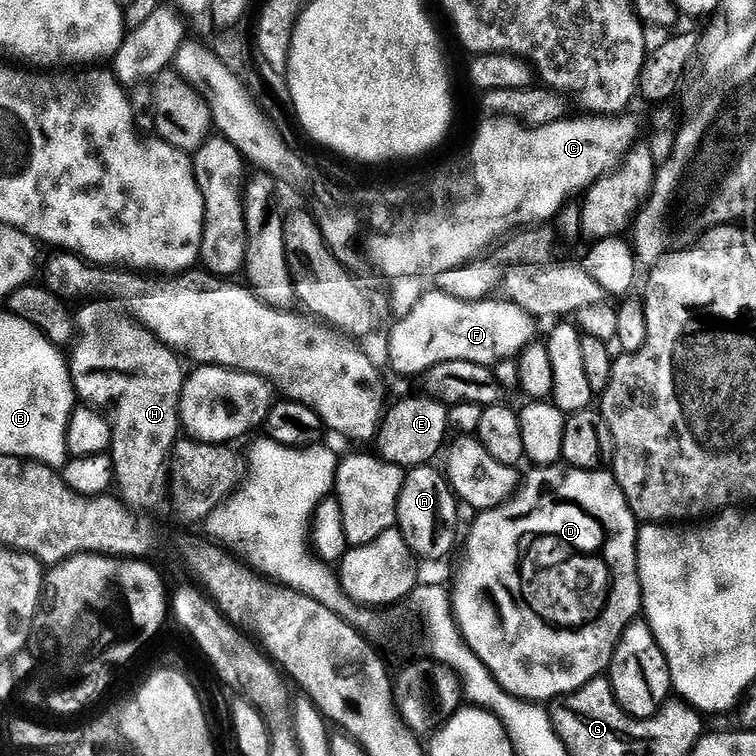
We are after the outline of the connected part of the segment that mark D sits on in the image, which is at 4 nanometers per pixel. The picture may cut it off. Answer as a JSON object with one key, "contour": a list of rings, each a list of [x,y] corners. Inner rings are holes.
{"contour":[[[560,470],[549,471],[552,473],[541,482],[536,501],[521,516],[508,520],[503,507],[477,515],[468,536],[464,585],[454,592],[455,620],[469,650],[489,668],[505,691],[529,702],[559,700],[586,686],[586,682],[603,677],[612,664],[614,650],[626,626],[642,612],[636,561],[638,521],[616,477],[608,470],[556,471]],[[602,508],[614,512],[604,514],[608,516],[610,526],[614,526],[614,532],[618,532],[616,518],[622,516],[624,570],[618,570],[618,588],[614,588],[616,578],[610,562],[610,528],[592,514],[602,512]],[[564,570],[572,576],[574,588],[568,594],[574,596],[538,596],[538,602],[530,602],[530,612],[536,612],[540,626],[546,626],[548,630],[538,630],[536,626],[530,626],[532,622],[520,620],[522,604],[518,594],[524,598],[526,594],[530,596],[530,590],[536,584],[558,580]],[[504,616],[508,626],[504,626]],[[554,632],[566,636],[562,638]]]}

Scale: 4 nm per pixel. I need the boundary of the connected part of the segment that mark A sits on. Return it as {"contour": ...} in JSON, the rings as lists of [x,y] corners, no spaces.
{"contour":[[[436,466],[414,468],[405,475],[402,494],[398,498],[396,528],[415,557],[424,562],[440,560],[451,552],[456,544],[456,526],[460,522],[456,504],[458,497],[452,491],[452,485]]]}

